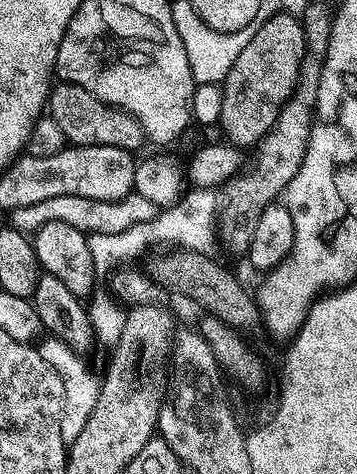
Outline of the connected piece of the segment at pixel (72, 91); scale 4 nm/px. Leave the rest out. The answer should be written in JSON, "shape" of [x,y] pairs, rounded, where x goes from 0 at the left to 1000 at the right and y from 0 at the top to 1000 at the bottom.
{"shape":[[[154,177],[134,207],[134,245],[157,251],[168,276],[179,276],[196,306],[277,306],[387,319],[415,297],[406,272],[375,245],[333,230],[328,222],[305,222],[269,209],[269,200],[235,192],[235,184]]]}

